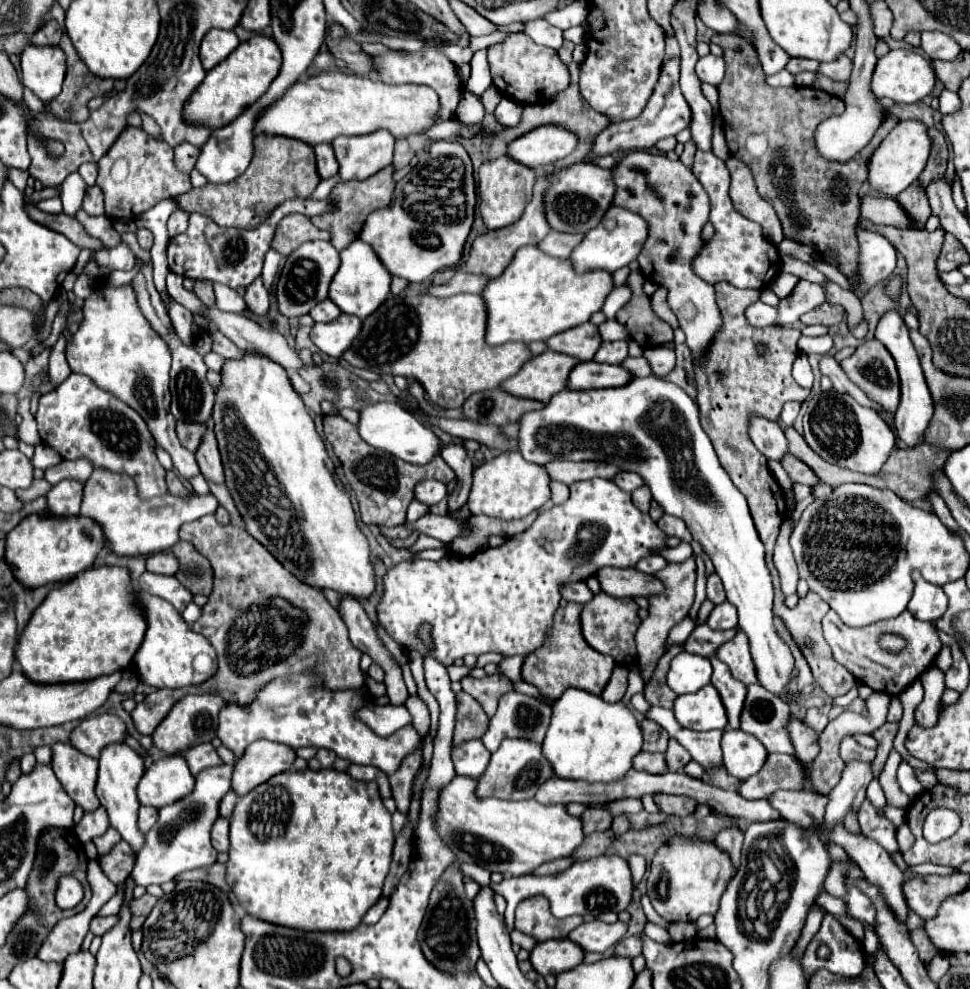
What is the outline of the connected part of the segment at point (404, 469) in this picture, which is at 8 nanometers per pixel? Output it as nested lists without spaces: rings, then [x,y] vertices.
[[[340,414],[324,416],[324,434],[334,448],[334,454],[342,462],[352,490],[358,496],[362,522],[366,524],[378,524],[378,526],[388,526],[388,528],[404,524],[408,504],[414,498],[414,486],[424,478],[434,478],[438,470],[438,462],[440,462],[440,480],[444,484],[450,484],[456,478],[456,474],[446,466],[440,454],[436,454],[426,466],[414,466],[414,464],[394,458],[392,454],[386,454],[384,450],[374,450],[372,446],[362,442],[362,438],[358,438],[356,426],[344,420]]]

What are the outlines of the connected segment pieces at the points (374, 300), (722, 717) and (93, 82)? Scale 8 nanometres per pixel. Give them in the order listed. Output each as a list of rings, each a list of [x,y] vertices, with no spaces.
[[[356,238],[350,246],[346,246],[340,252],[340,258],[342,258],[342,264],[340,264],[336,276],[332,278],[332,284],[330,284],[330,300],[342,312],[354,314],[354,316],[358,316],[358,318],[364,320],[366,316],[370,316],[388,298],[392,274],[378,260],[378,256],[374,254],[374,248],[370,248],[360,238]]]
[[[708,684],[696,694],[682,694],[674,702],[676,720],[690,730],[724,730],[728,724],[726,710],[718,690]]]
[[[62,34],[60,46],[68,56],[68,72],[64,78],[62,92],[50,102],[50,110],[54,110],[54,114],[62,120],[82,122],[90,114],[86,106],[88,100],[100,96],[100,78],[92,74],[80,60],[68,34]]]

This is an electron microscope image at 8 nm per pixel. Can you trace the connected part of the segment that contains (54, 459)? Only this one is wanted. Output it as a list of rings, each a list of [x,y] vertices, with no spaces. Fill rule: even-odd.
[[[38,444],[38,446],[36,446],[32,464],[48,464],[48,466],[56,466],[56,464],[60,464],[60,462],[62,462],[62,456],[60,456],[54,448],[50,448],[50,446],[46,446],[46,444]]]

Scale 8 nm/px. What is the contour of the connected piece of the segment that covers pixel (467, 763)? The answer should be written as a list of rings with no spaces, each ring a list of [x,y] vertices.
[[[468,740],[452,748],[452,762],[456,774],[468,778],[480,778],[490,762],[490,752],[482,746],[480,740]]]

